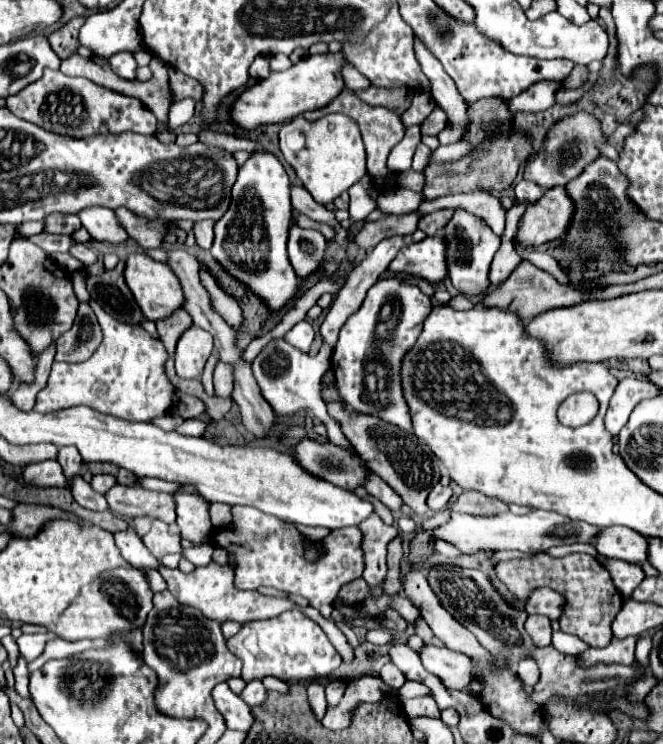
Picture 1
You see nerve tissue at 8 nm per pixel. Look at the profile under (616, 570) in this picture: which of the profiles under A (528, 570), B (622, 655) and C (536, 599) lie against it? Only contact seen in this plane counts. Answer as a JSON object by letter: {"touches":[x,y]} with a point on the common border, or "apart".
{"A":{"touches":[610,577]},"B":"apart","C":"apart"}

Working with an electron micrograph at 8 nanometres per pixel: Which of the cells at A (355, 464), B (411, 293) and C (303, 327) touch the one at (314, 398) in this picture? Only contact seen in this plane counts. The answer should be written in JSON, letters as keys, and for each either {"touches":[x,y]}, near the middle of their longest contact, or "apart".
{"A":{"touches":[340,447]},"B":{"touches":[330,359]},"C":{"touches":[294,346]}}

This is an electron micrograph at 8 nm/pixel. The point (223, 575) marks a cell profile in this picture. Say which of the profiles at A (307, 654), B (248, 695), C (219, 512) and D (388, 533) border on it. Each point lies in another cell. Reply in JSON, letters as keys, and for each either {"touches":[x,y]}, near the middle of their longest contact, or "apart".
{"A":{"touches":[269,618]},"B":"apart","C":"apart","D":"apart"}

